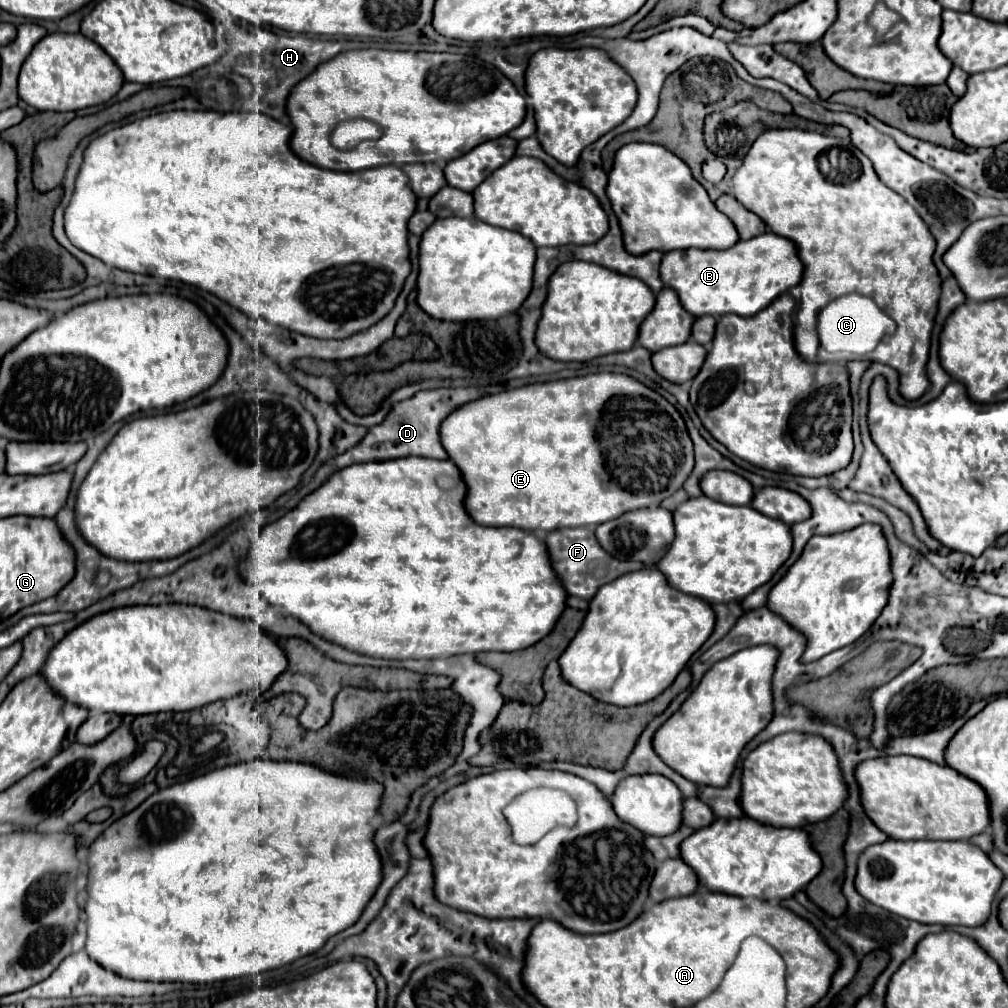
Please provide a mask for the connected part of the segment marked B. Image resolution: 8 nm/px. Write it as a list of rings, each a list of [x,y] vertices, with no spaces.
[[[766,231],[748,241],[738,241],[724,251],[684,249],[664,255],[660,277],[666,287],[672,287],[684,309],[696,317],[700,315],[726,315],[736,313],[742,317],[754,315],[770,305],[778,295],[796,287],[802,281],[804,265],[798,257],[796,245],[772,231]]]

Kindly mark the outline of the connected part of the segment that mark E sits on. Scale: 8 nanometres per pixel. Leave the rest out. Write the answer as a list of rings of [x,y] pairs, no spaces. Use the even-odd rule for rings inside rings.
[[[596,373],[534,383],[486,395],[450,413],[440,427],[440,435],[442,445],[462,471],[468,485],[468,515],[478,525],[492,527],[518,527],[550,533],[562,527],[600,525],[634,509],[658,507],[666,497],[682,489],[686,477],[694,469],[694,445],[682,415],[662,395],[658,399],[656,391],[622,373]],[[594,425],[598,439],[596,447],[600,445],[598,451],[596,447],[588,447],[594,445],[590,443],[590,437],[594,437]]]

